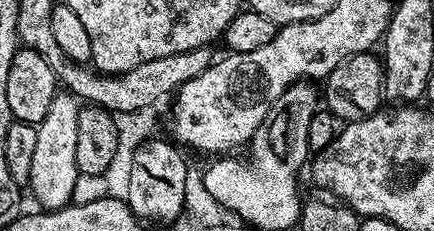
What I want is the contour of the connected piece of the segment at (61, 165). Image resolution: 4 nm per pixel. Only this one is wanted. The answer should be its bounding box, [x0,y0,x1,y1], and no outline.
[28,95,80,210]

